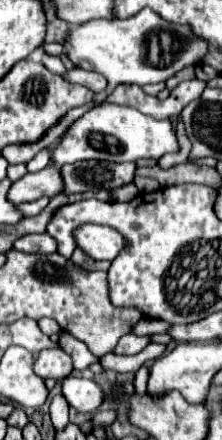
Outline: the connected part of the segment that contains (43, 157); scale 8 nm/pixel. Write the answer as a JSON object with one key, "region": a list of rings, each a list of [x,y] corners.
{"region":[[[49,148],[41,150],[31,161],[30,163],[30,172],[37,172],[44,169],[50,161],[50,152]]]}

